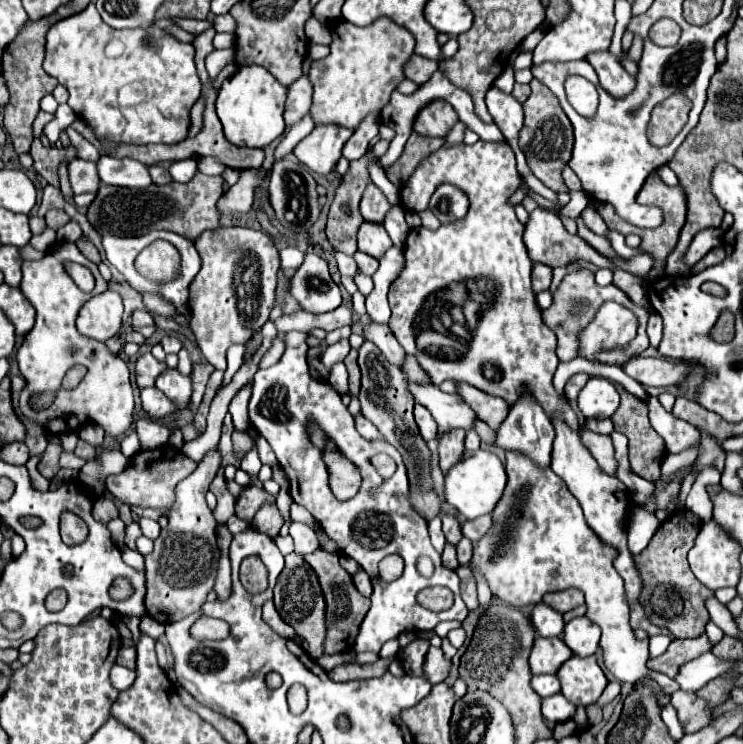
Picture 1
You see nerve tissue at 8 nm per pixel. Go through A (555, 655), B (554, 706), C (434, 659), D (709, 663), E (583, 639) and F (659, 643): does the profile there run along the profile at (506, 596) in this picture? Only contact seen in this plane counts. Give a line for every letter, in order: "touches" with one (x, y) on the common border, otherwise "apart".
A: apart
B: apart
C: apart
D: touches (677, 683)
E: touches (597, 625)
F: touches (648, 648)

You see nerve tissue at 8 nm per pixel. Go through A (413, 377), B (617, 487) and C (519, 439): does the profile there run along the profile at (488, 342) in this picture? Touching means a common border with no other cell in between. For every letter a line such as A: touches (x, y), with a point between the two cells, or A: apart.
A: touches (420, 365)
B: touches (566, 423)
C: touches (536, 400)

